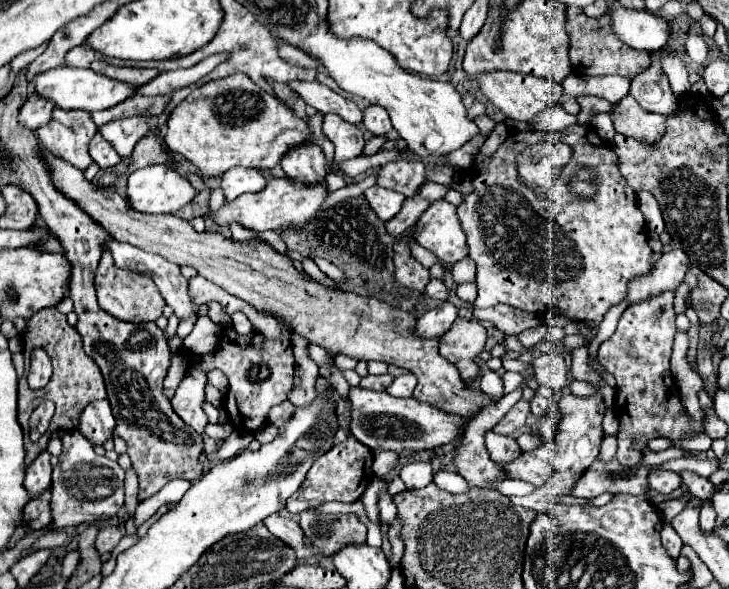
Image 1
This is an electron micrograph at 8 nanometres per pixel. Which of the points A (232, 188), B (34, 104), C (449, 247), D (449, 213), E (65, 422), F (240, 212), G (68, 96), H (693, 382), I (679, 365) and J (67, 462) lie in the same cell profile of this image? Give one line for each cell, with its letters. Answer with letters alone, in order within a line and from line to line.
A
B
C D
E
F
G
H I
J

